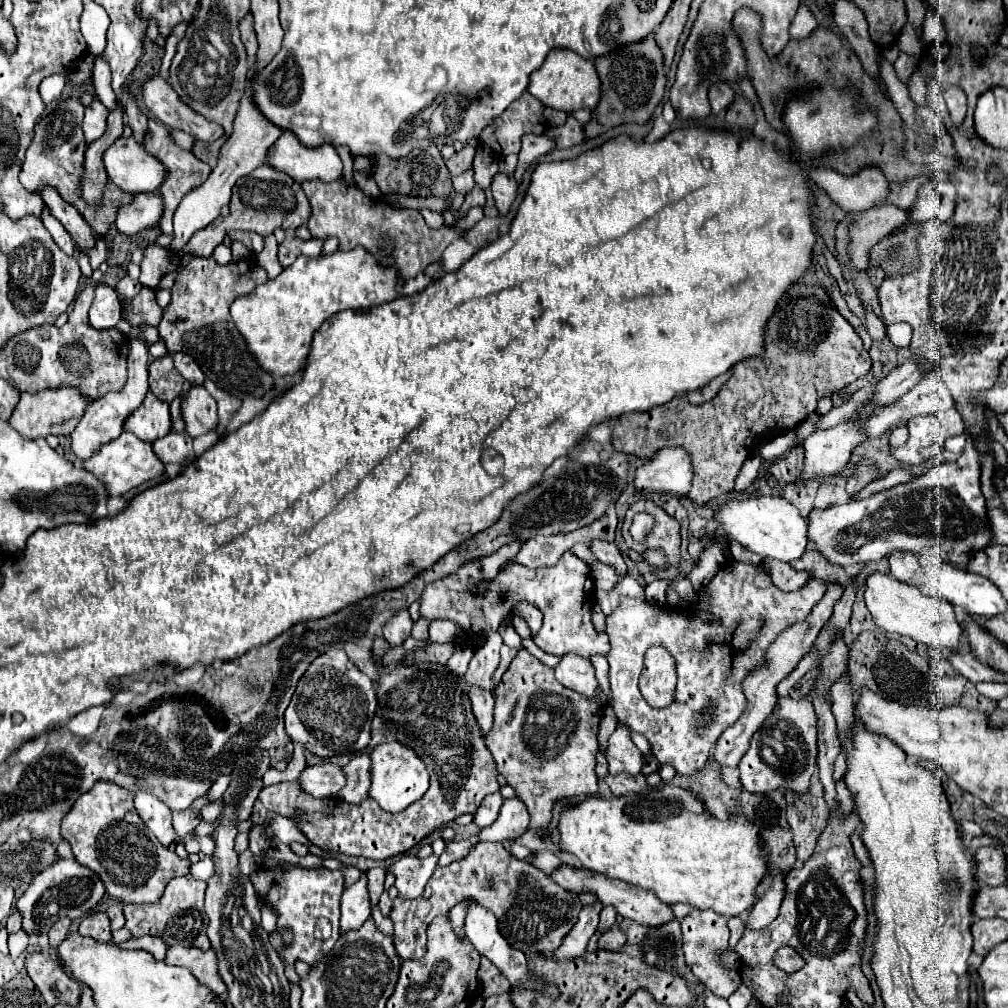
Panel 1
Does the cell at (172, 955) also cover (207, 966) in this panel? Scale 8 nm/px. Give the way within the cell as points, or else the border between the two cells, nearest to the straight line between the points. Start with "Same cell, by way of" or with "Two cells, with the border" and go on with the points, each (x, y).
Same cell, by way of (200, 963)

